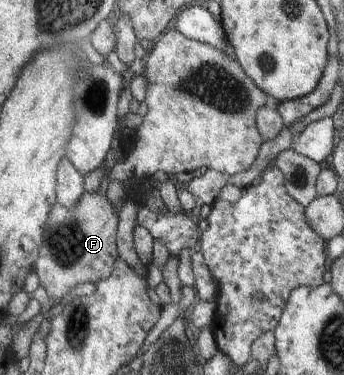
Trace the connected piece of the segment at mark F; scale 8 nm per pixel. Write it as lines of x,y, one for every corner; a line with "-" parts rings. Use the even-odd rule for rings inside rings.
84,190
84,195
74,209
66,209
58,202
52,207
34,263
34,272
46,289
52,307
60,303
60,299
76,285
96,283
112,275
112,267
119,256
116,245
117,225
116,209
102,193
88,193

